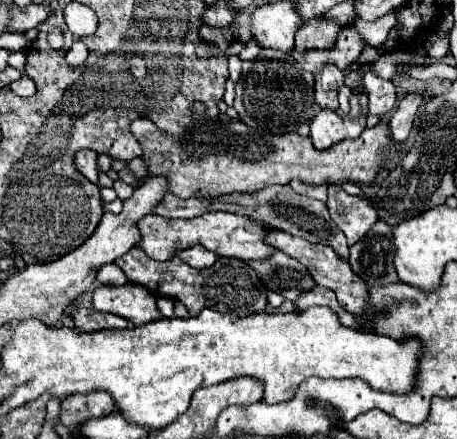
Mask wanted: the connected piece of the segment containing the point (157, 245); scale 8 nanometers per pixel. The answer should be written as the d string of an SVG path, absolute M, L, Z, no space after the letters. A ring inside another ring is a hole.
M222 211L204 213L196 219L168 219L168 217L150 213L138 221L138 227L140 227L140 235L142 235L142 241L138 243L138 247L142 251L146 251L146 255L150 259L156 259L156 261L168 261L174 257L176 251L188 249L192 245L202 245L216 255L244 259L244 261L246 259L266 259L274 251L270 245L266 245L262 241L266 235L264 223L256 223L248 217L232 215L232 213L228 215Z

